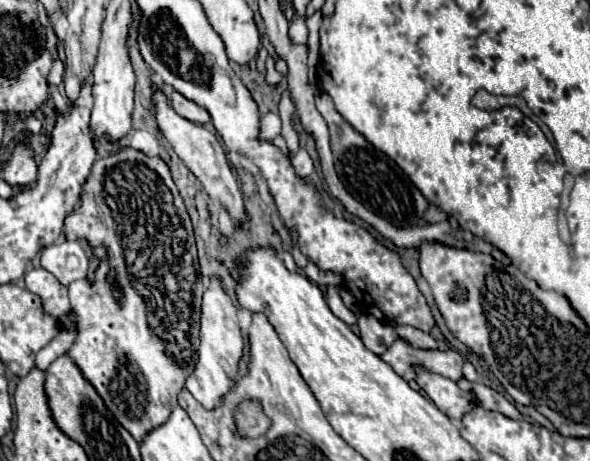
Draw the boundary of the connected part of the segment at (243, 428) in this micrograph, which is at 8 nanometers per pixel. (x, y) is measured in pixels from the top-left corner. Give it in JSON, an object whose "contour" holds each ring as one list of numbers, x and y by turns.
{"contour":[[256,402,240,404,240,410,236,414,236,426,240,436,260,436,264,430,268,430,268,422,270,420,264,416]]}

